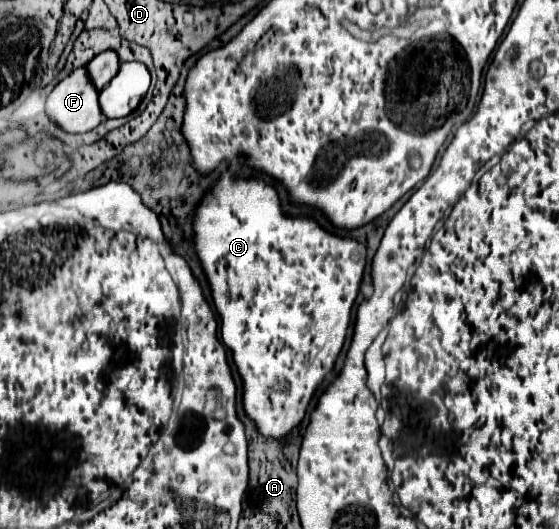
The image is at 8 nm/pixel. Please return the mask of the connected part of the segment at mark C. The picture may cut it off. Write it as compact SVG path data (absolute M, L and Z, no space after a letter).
M221 176L221 180L215 184L215 188L203 198L203 202L197 208L195 214L195 244L197 244L197 256L203 264L203 270L209 278L211 290L213 290L213 302L215 308L221 316L221 340L223 344L233 350L233 360L235 366L243 378L243 406L245 412L251 420L257 422L257 428L263 436L273 436L273 438L281 438L285 436L293 426L297 426L301 422L301 418L305 416L307 404L315 392L315 388L319 386L319 382L325 378L325 374L333 368L343 342L345 342L345 334L349 328L349 318L351 318L351 306L357 298L359 292L359 284L363 278L363 268L365 268L365 246L355 242L355 240L343 240L339 236L329 234L327 230L323 230L315 220L311 218L291 218L285 216L279 208L279 198L277 192L257 180L237 180L231 176Z

